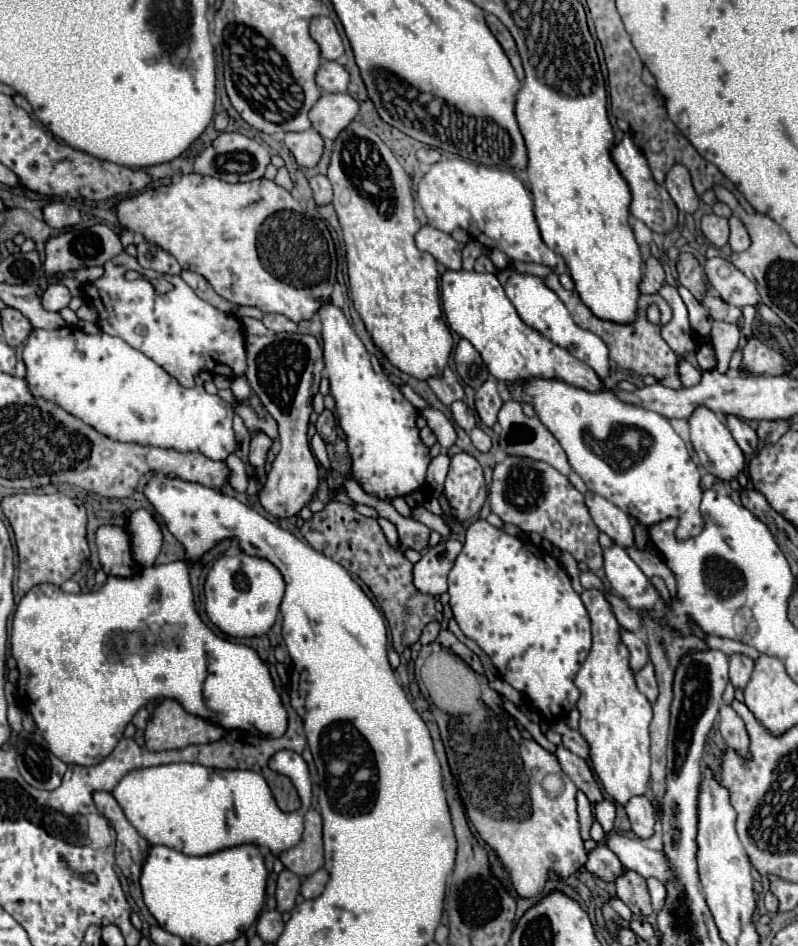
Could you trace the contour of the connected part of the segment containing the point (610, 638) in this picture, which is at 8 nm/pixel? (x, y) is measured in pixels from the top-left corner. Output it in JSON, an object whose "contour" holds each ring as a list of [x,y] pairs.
{"contour":[[[583,590],[581,600],[591,616],[591,628],[593,628],[593,648],[587,656],[587,660],[581,664],[575,686],[581,692],[581,698],[577,702],[577,710],[581,712],[579,720],[579,732],[591,746],[591,764],[595,774],[599,776],[599,782],[607,794],[619,804],[627,804],[627,800],[635,794],[645,794],[647,782],[649,782],[649,724],[651,724],[651,704],[649,700],[639,692],[633,672],[629,668],[629,650],[621,640],[621,626],[611,610],[611,604],[603,590]]]}

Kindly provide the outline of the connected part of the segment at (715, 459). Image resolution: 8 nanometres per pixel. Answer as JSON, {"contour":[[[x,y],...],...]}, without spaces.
{"contour":[[[697,406],[689,418],[689,428],[697,460],[707,472],[731,480],[743,470],[743,452],[737,450],[729,428],[715,412]]]}

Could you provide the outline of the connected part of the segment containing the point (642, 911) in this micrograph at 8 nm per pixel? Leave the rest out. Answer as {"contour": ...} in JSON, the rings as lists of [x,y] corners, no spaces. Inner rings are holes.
{"contour":[[[623,868],[623,872],[615,878],[615,890],[619,900],[623,900],[635,916],[649,916],[653,912],[647,882],[637,872]]]}

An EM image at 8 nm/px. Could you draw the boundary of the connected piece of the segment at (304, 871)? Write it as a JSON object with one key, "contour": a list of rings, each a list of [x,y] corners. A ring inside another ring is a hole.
{"contour":[[[309,810],[305,814],[305,832],[297,846],[279,854],[283,866],[297,876],[311,876],[323,866],[323,840],[321,840],[321,814]]]}

